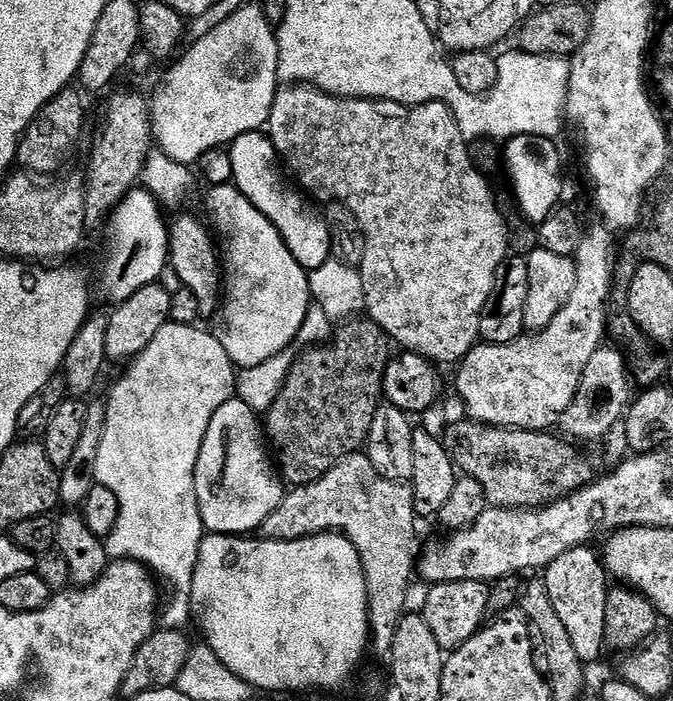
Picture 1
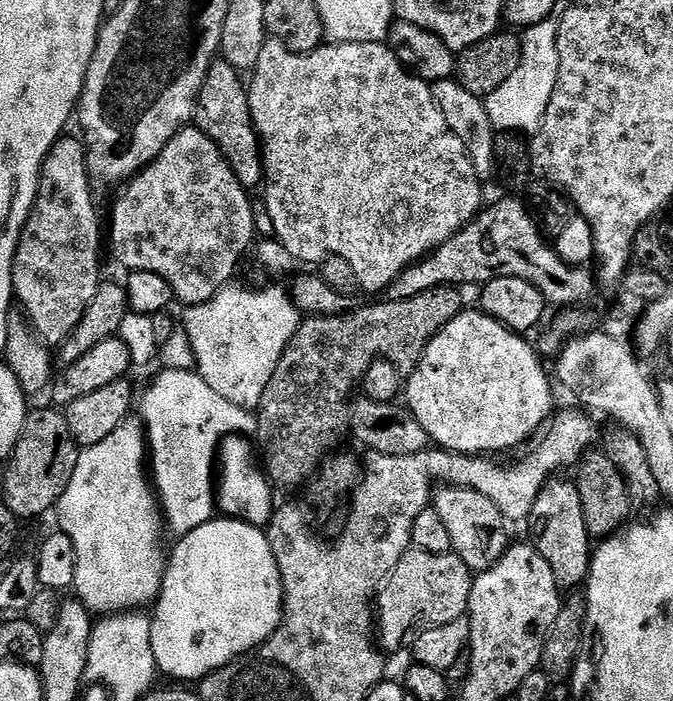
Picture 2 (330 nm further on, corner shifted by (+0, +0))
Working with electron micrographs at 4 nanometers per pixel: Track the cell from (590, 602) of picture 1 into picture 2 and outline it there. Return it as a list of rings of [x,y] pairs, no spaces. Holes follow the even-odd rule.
[[[553,478],[545,484],[532,507],[530,525],[536,531],[538,547],[542,558],[550,562],[550,570],[554,570],[554,578],[561,589],[576,588],[585,583],[592,565],[594,551],[593,537],[586,530],[586,518],[582,514],[582,498],[578,498],[578,490],[571,479]]]

